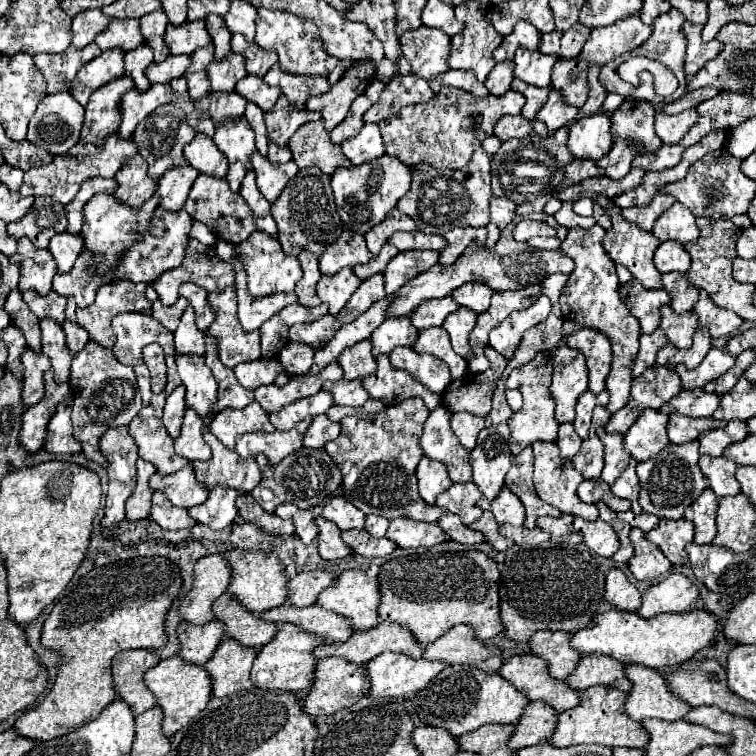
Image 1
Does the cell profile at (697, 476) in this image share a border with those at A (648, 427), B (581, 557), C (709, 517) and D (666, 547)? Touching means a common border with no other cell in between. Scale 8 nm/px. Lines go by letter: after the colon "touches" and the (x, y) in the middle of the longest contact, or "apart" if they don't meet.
A: touches (655, 453)
B: apart
C: touches (694, 500)
D: touches (671, 518)

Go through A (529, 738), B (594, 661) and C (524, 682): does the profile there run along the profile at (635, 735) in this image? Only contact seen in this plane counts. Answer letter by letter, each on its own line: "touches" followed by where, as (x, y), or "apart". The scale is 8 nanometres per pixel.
A: touches (555, 727)
B: touches (605, 686)
C: touches (574, 706)

